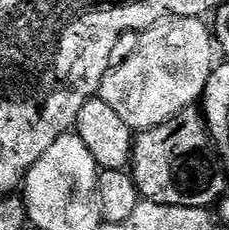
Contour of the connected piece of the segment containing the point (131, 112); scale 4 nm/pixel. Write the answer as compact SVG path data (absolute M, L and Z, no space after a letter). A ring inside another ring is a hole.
M163 18L157 24L153 24L149 29L142 31L138 35L139 43L135 46L135 51L124 60L123 63L112 65L106 76L103 77L103 83L99 86L98 97L105 100L105 104L109 104L109 108L113 108L113 112L117 112L117 116L121 116L121 120L125 120L125 124L132 132L142 132L149 128L157 128L161 124L165 124L173 116L177 116L187 106L194 106L202 99L207 81L213 69L213 61L211 62L211 46L213 50L213 34L209 29L208 23L203 18Z

